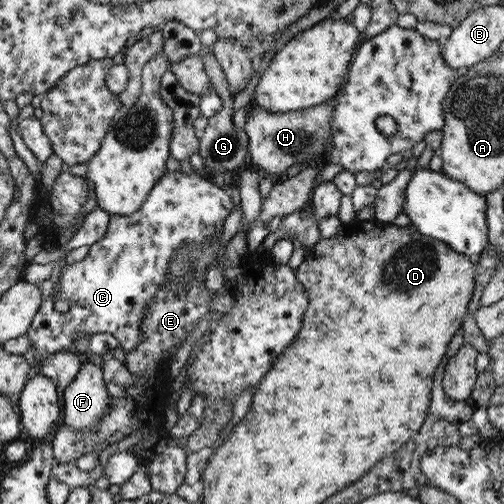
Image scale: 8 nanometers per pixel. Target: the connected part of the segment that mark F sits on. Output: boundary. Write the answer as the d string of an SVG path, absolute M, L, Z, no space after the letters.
M92 360L81 362L77 377L70 382L63 392L60 392L62 401L62 422L77 431L95 431L101 416L111 407L112 397L106 390L103 379L103 370Z

